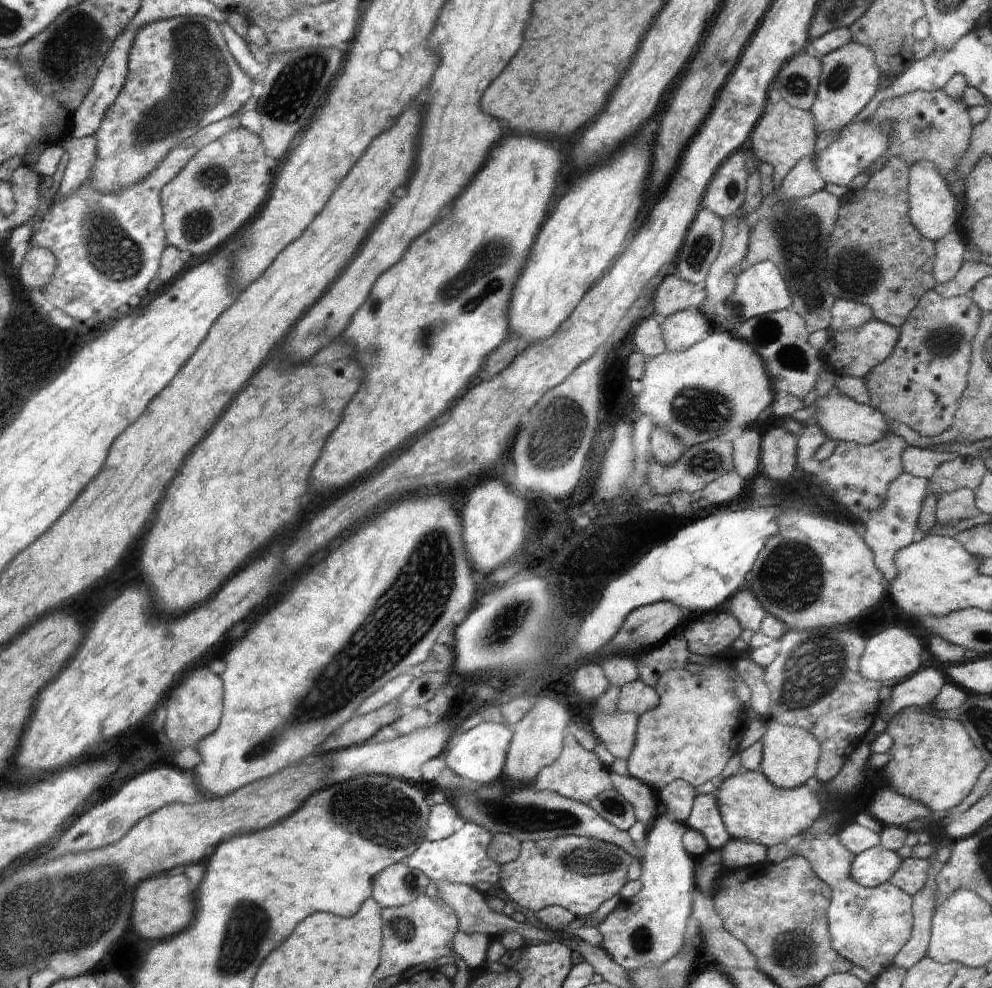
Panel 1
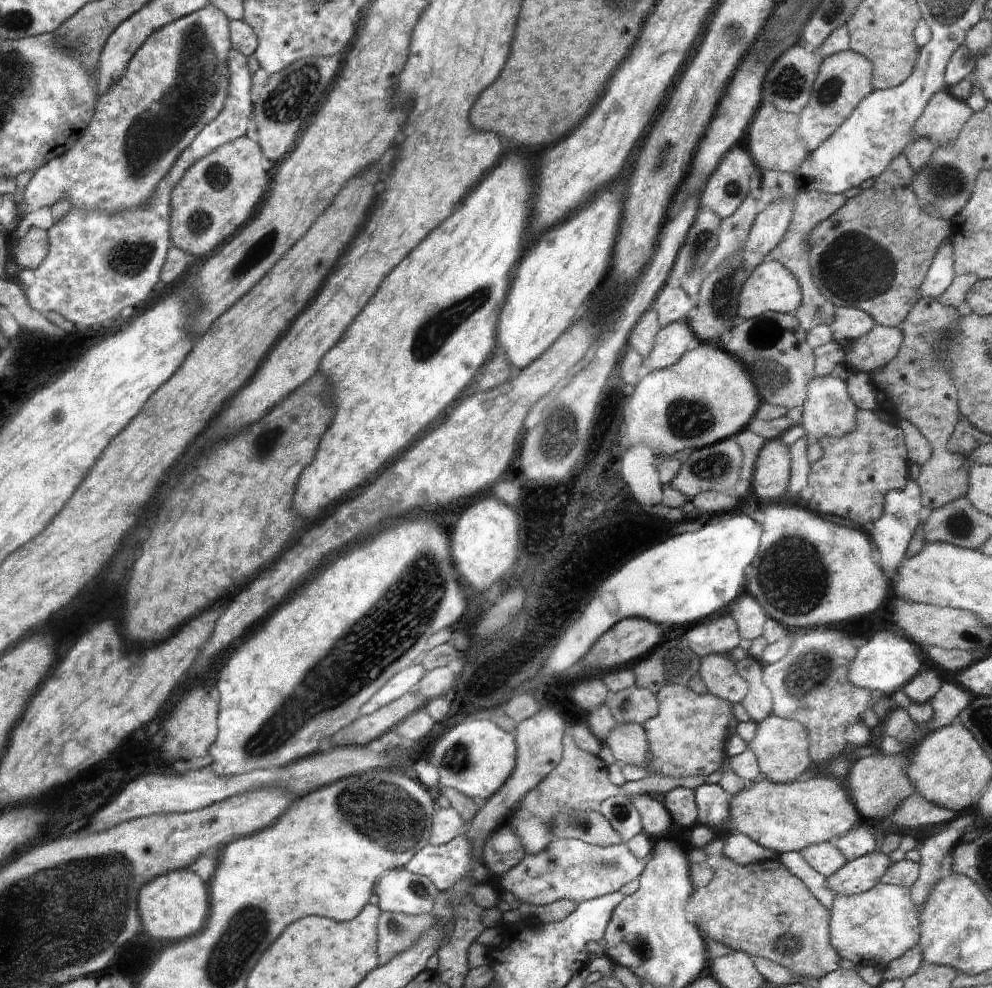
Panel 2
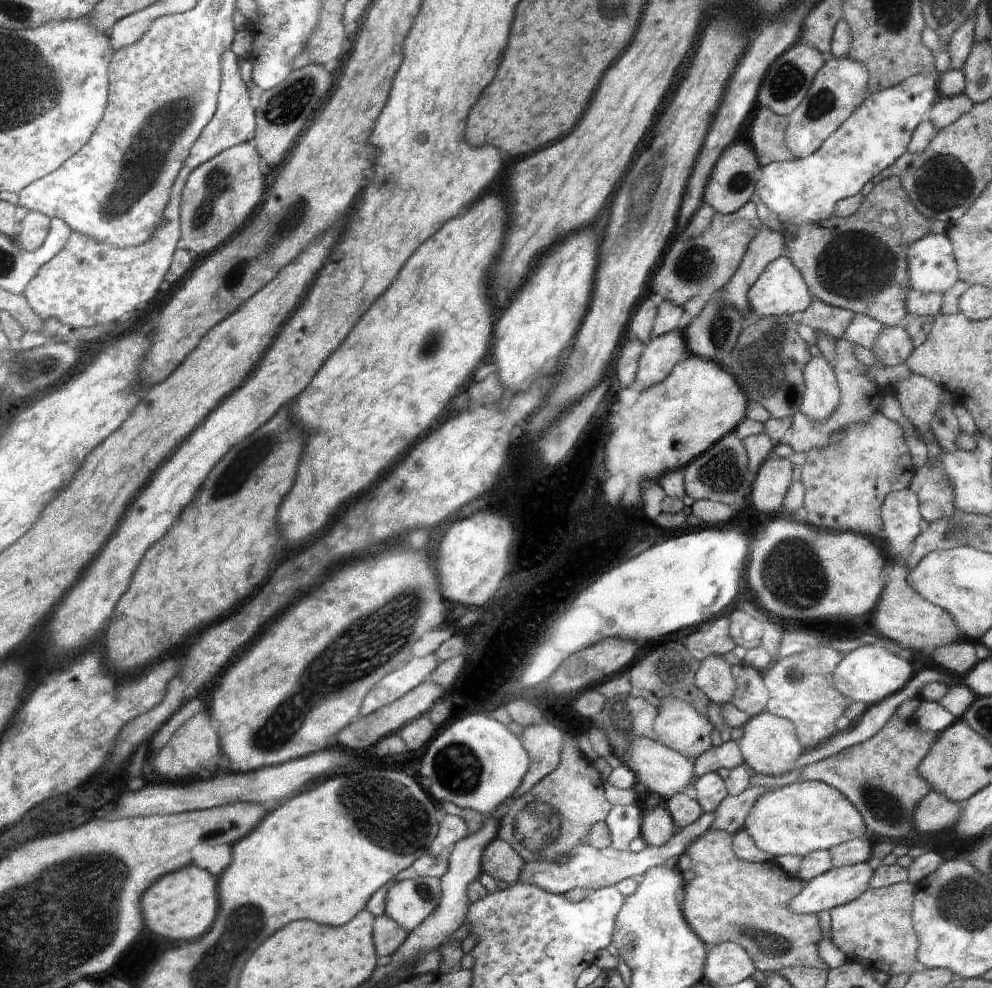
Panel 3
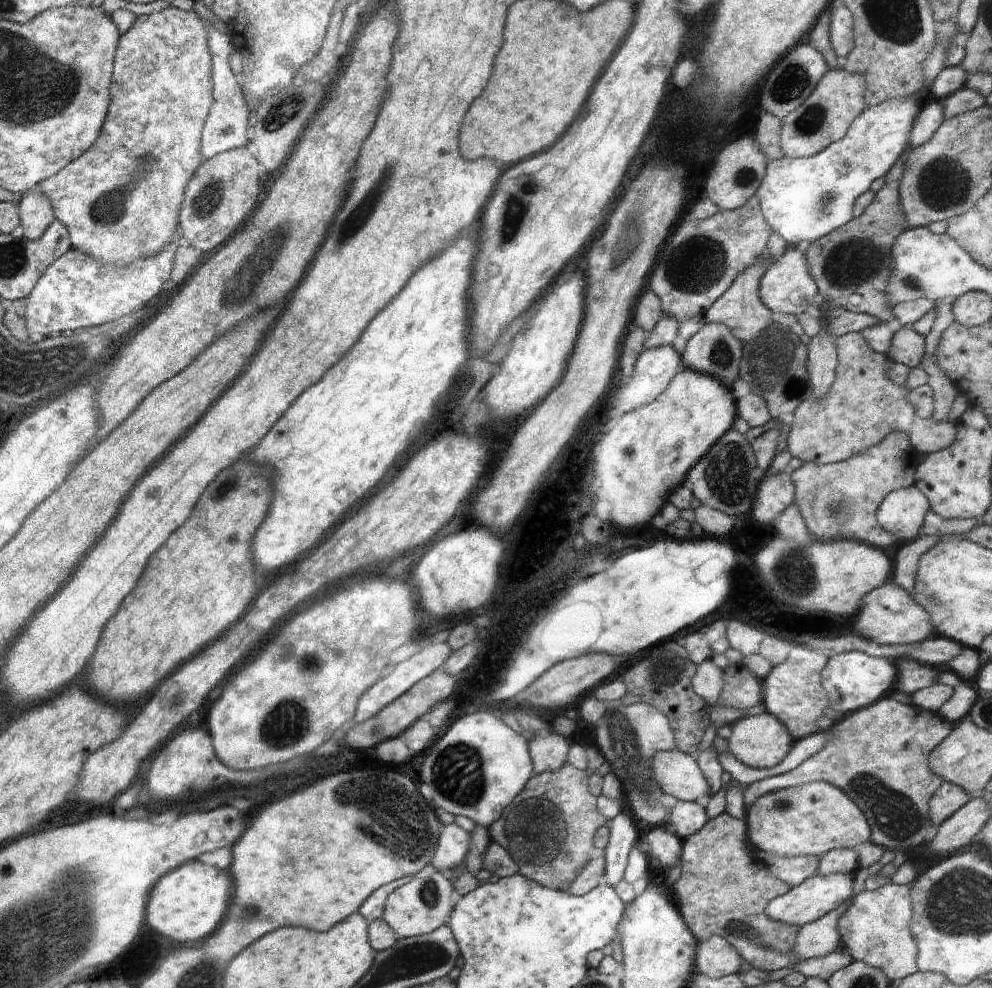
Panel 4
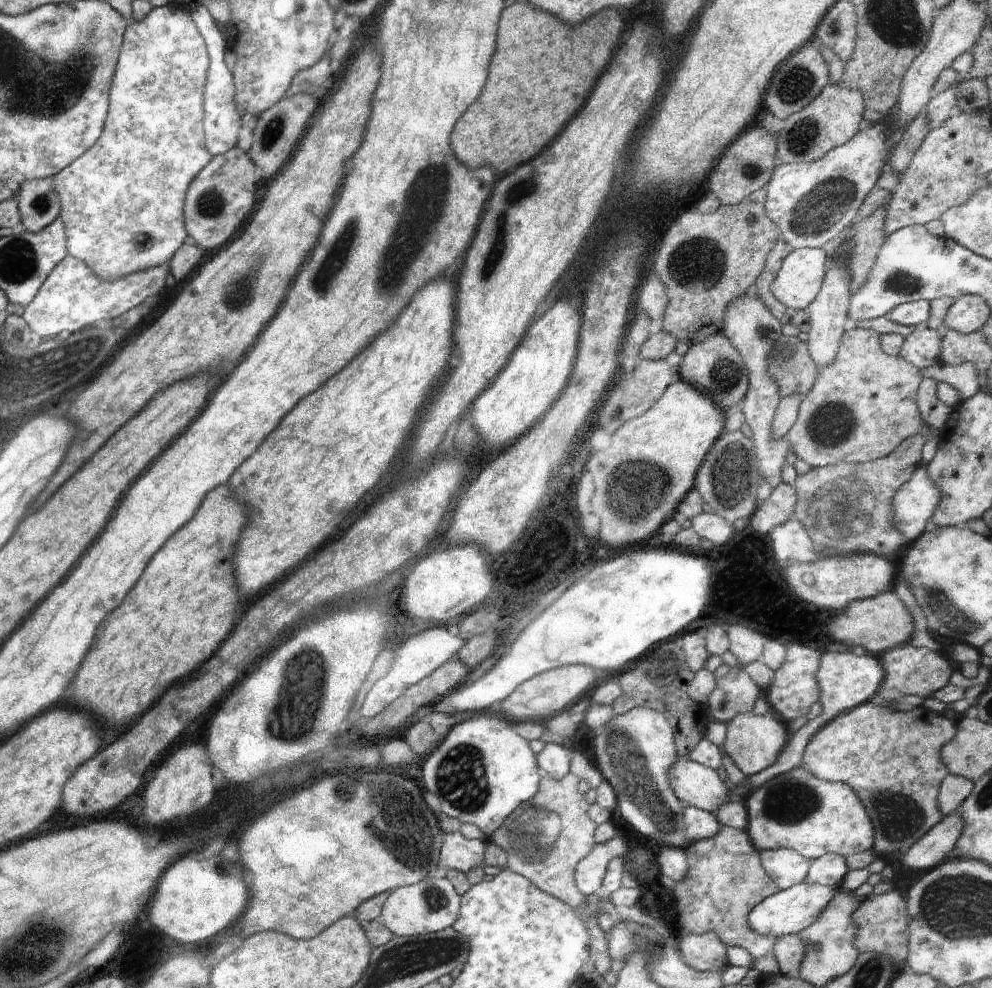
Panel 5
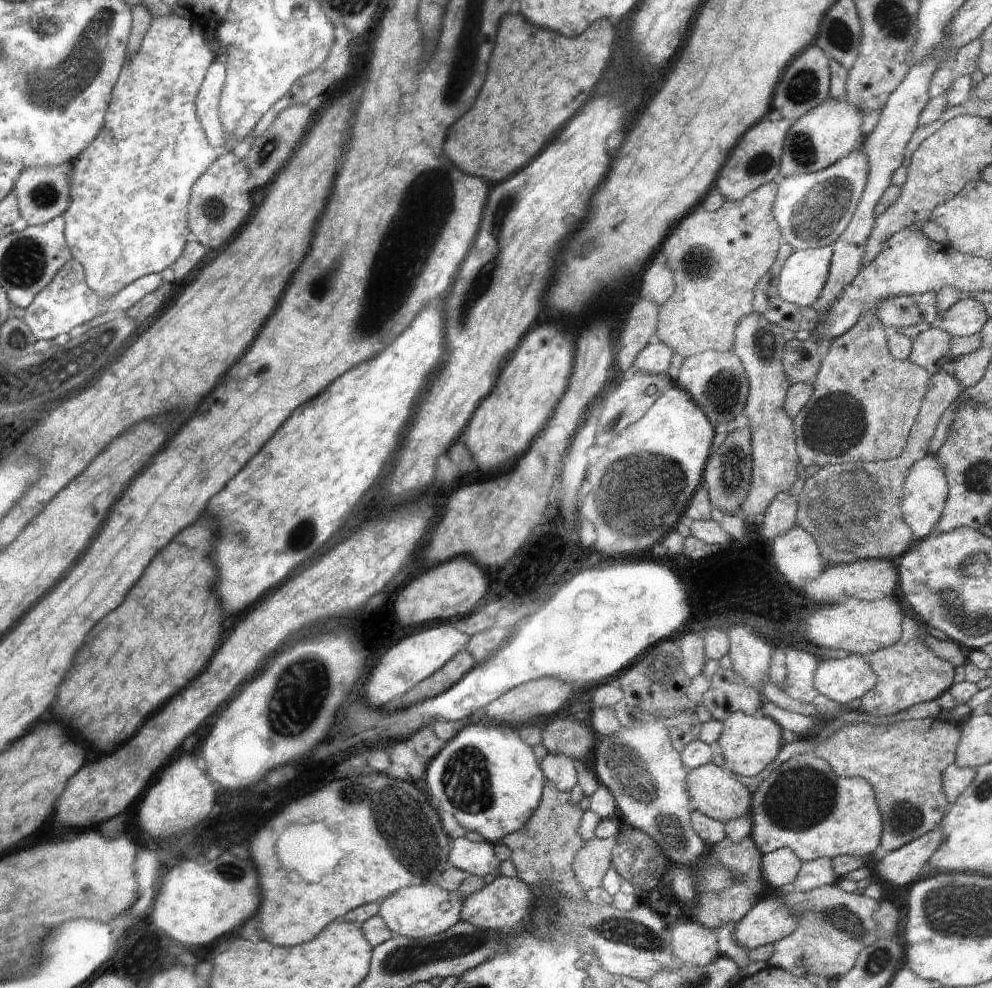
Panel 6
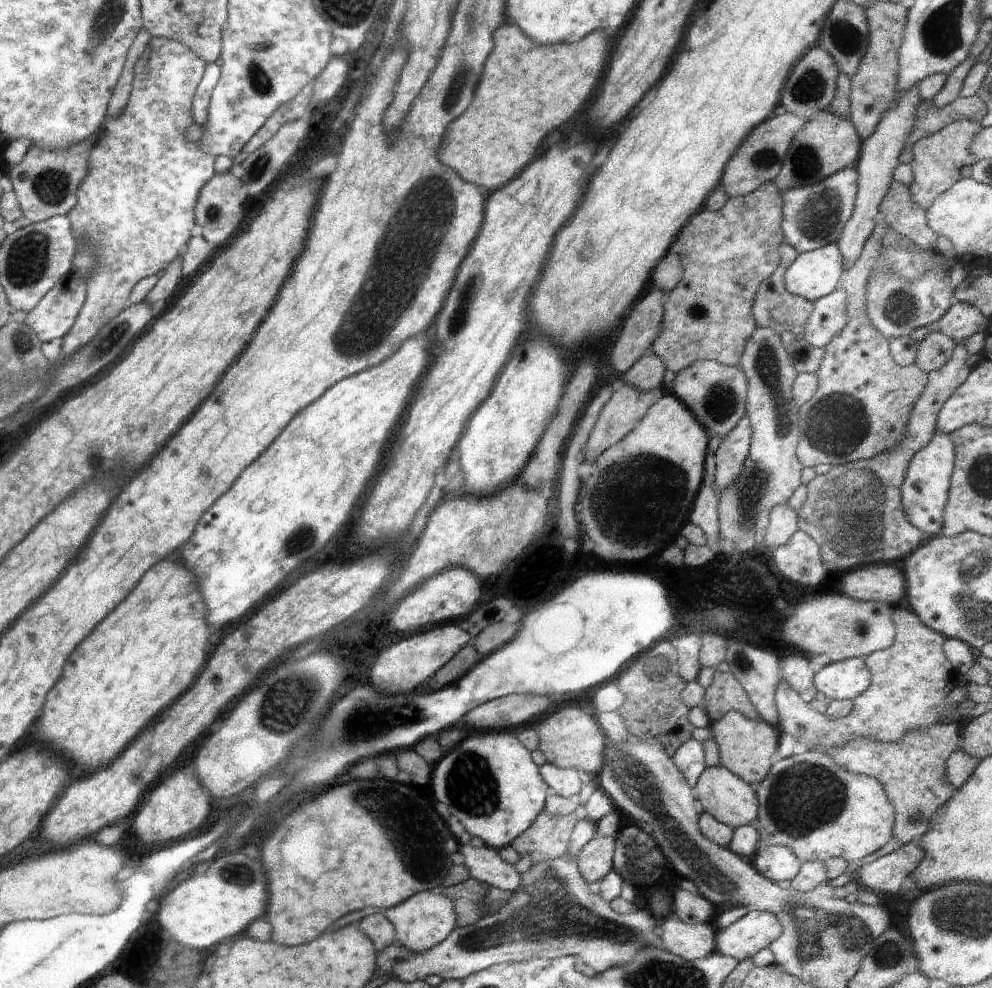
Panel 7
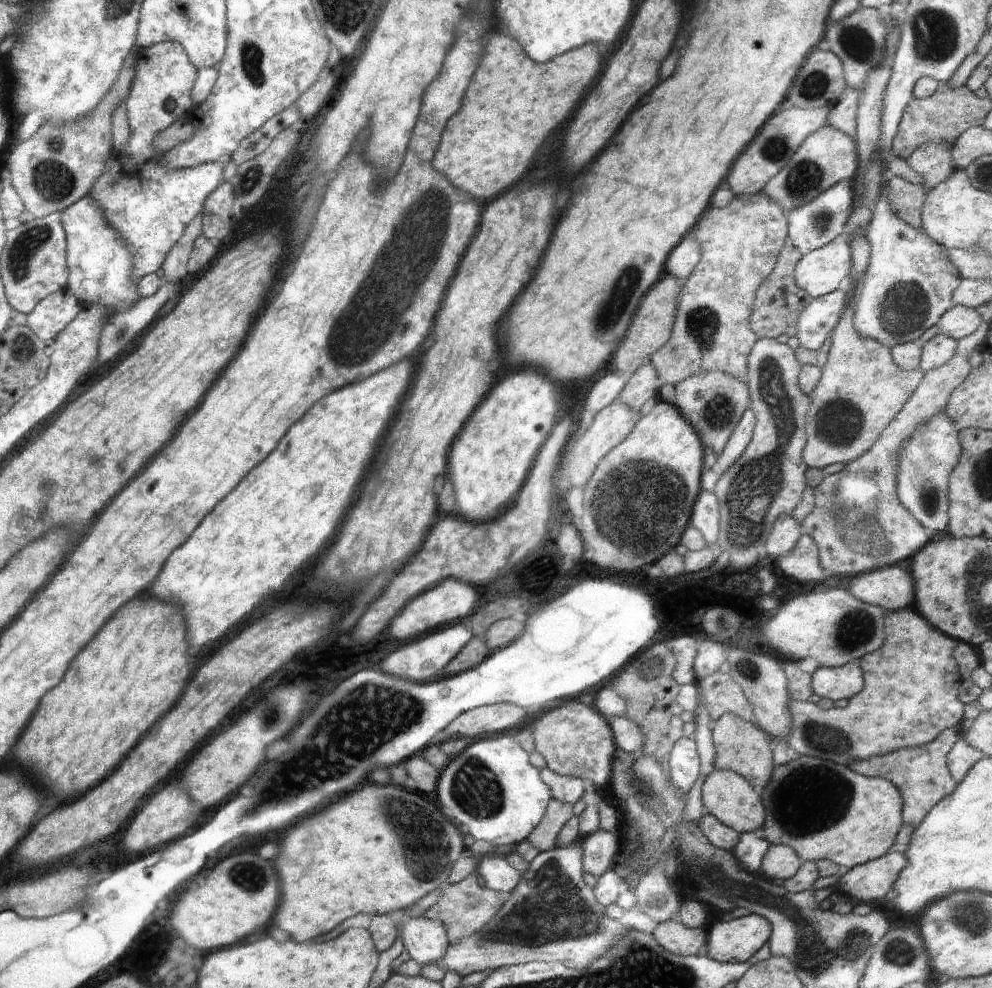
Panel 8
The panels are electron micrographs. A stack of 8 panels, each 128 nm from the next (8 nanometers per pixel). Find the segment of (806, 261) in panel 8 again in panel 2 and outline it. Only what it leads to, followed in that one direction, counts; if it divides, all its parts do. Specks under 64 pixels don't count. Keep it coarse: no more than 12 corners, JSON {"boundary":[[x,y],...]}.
{"boundary":[[767,259],[749,274],[738,300],[744,320],[772,310],[794,314],[801,282]]}

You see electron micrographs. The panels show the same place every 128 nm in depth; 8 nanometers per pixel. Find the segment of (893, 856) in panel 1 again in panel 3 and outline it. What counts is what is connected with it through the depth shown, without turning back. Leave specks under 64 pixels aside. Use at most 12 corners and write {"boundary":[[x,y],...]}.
{"boundary":[[868,862],[805,882],[789,910],[804,917],[853,903],[870,889]]}

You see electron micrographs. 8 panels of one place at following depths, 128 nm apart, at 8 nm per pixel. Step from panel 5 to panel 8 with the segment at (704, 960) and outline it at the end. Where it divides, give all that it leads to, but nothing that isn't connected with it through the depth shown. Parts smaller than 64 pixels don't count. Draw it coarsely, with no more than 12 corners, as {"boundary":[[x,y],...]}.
{"boundary":[[678,919],[656,925],[653,936],[675,955],[705,954],[706,927]]}

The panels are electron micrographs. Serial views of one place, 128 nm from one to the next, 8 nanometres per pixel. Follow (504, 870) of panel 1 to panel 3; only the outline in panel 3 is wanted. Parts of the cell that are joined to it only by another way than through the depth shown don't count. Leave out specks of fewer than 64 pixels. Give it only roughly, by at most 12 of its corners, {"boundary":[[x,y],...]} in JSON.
{"boundary":[[703,812],[660,848],[582,844],[564,862],[524,863],[517,882],[590,892],[675,862],[711,828]]}

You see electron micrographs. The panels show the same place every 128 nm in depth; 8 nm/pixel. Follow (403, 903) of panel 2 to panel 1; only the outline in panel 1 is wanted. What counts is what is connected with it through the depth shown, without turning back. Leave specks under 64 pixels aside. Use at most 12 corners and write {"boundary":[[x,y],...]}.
{"boundary":[[406,860],[373,881],[383,909],[401,907],[424,892],[428,878]]}

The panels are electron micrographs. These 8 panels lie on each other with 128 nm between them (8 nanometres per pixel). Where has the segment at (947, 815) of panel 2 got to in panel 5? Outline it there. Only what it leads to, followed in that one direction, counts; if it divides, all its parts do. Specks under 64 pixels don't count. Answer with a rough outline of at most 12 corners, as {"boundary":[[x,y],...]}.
{"boundary":[[948,773],[941,782],[942,816],[957,812],[976,784]]}

